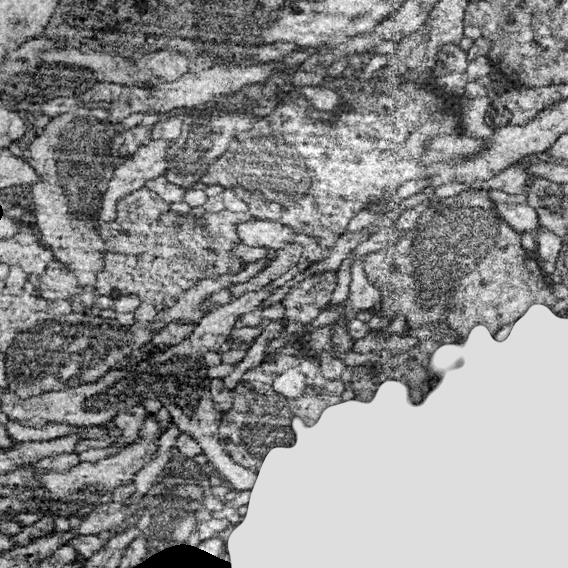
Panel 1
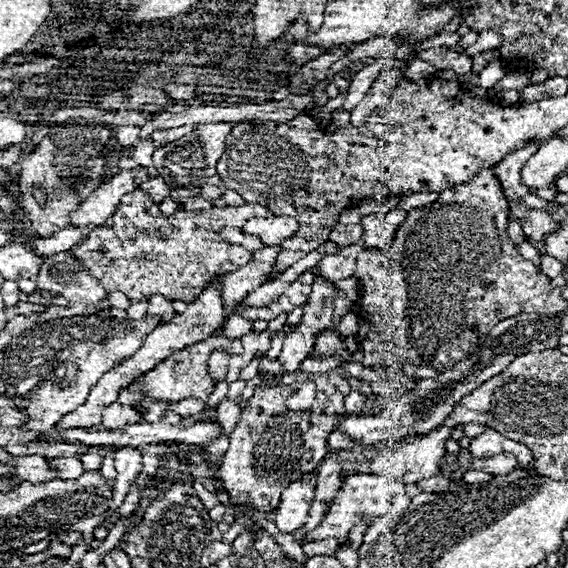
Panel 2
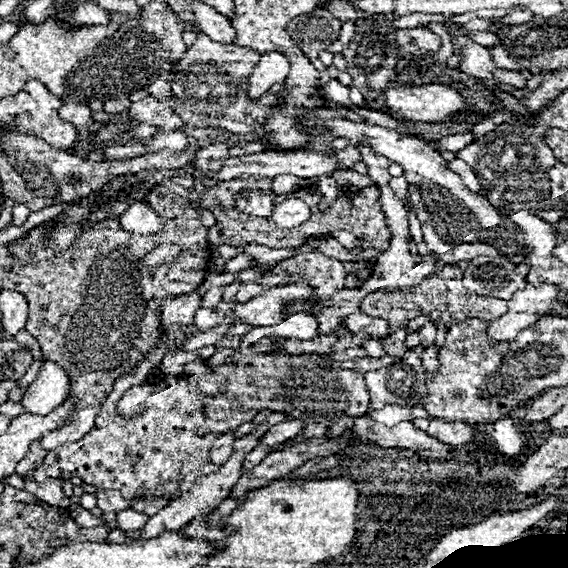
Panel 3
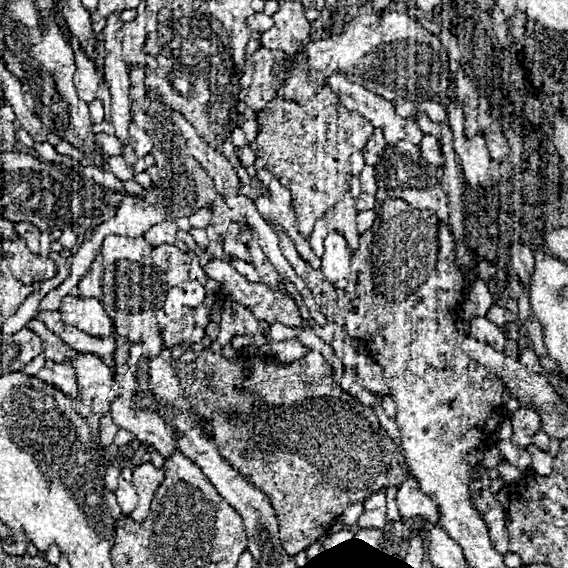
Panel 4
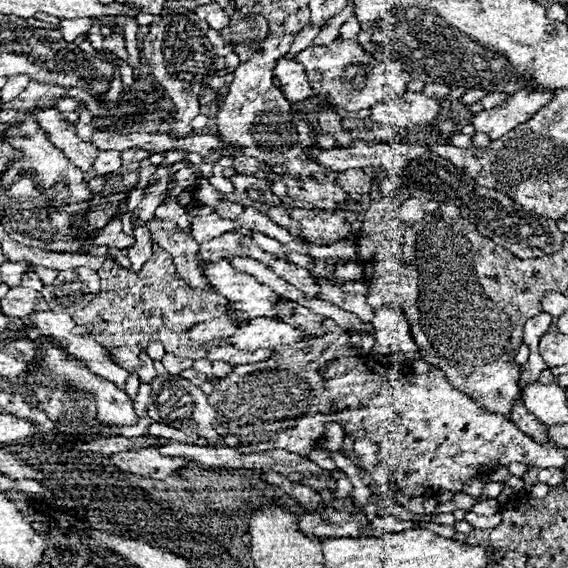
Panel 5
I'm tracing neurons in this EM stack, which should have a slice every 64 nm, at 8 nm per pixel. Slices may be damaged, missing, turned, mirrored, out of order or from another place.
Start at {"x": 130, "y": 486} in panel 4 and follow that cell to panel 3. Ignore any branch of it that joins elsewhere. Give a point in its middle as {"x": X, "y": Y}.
{"x": 81, "y": 116}

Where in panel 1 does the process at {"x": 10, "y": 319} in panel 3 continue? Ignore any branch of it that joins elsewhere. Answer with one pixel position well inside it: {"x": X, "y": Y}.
{"x": 548, "y": 245}

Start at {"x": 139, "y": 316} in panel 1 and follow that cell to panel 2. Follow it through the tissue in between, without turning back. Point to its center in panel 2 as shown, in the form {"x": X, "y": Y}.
{"x": 160, "y": 306}

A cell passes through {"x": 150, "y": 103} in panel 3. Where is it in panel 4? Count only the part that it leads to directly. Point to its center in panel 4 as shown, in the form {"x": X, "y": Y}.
{"x": 146, "y": 425}

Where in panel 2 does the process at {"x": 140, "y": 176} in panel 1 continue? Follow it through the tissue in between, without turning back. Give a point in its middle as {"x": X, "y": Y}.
{"x": 101, "y": 204}

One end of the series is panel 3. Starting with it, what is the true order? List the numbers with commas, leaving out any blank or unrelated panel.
3, 5, 2, 4, 1

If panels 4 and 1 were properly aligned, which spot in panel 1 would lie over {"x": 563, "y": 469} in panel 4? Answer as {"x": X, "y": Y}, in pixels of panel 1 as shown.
{"x": 494, "y": 23}

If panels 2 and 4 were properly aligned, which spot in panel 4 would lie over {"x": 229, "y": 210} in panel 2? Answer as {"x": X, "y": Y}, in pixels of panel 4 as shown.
{"x": 351, "y": 219}

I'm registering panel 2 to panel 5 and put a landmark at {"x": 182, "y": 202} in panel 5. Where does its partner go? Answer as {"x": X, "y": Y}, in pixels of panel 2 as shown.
{"x": 210, "y": 356}

